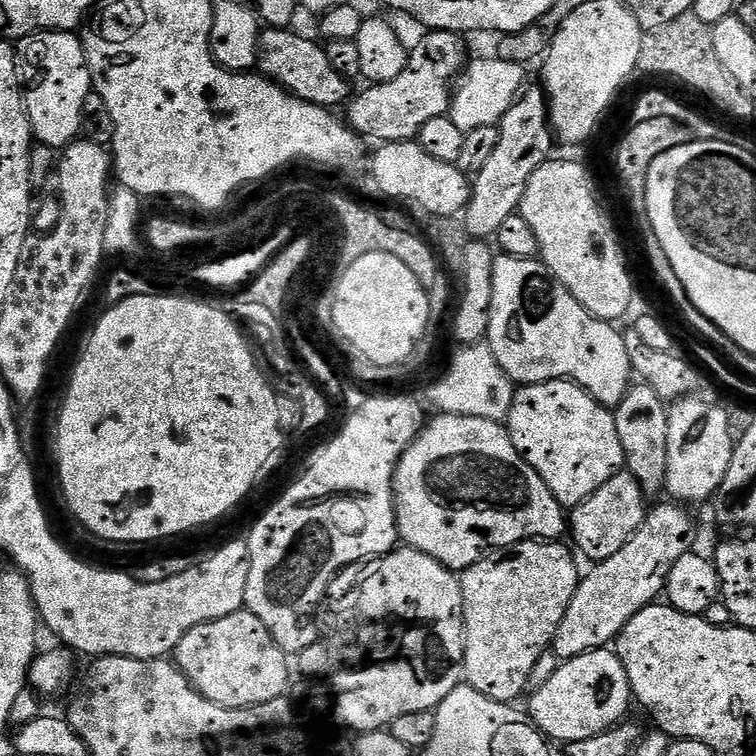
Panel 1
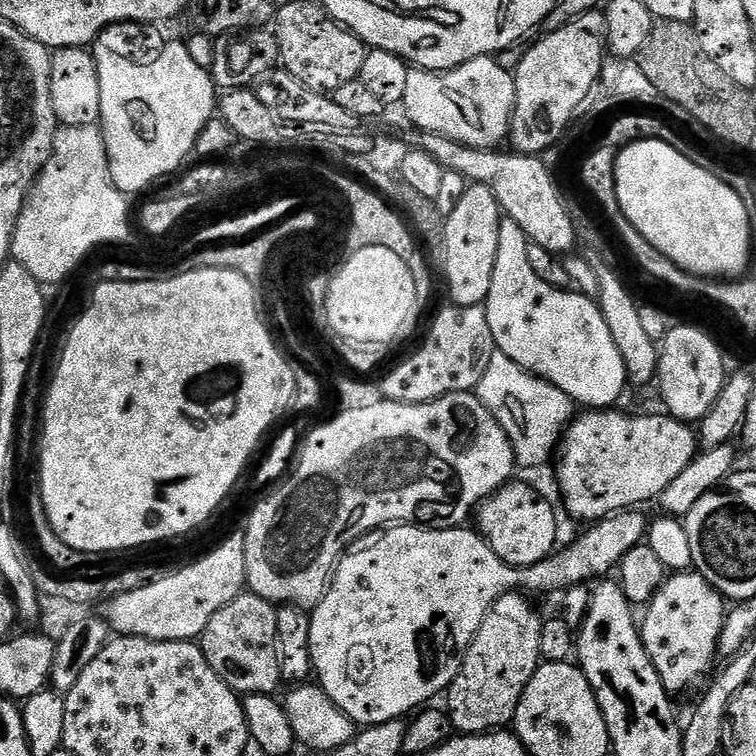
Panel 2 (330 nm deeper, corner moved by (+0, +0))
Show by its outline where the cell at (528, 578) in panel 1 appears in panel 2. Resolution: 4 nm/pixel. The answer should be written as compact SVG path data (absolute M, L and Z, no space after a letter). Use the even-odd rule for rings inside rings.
M519 591L507 592L505 596L499 596L492 609L488 611L488 617L482 622L478 634L472 639L471 646L466 650L458 674L446 689L446 697L448 696L446 711L457 733L495 732L515 721L518 702L522 698L524 688L530 682L530 678L534 678L537 668L542 663L540 658L542 616L532 609L532 604L527 598L529 599L527 595Z

